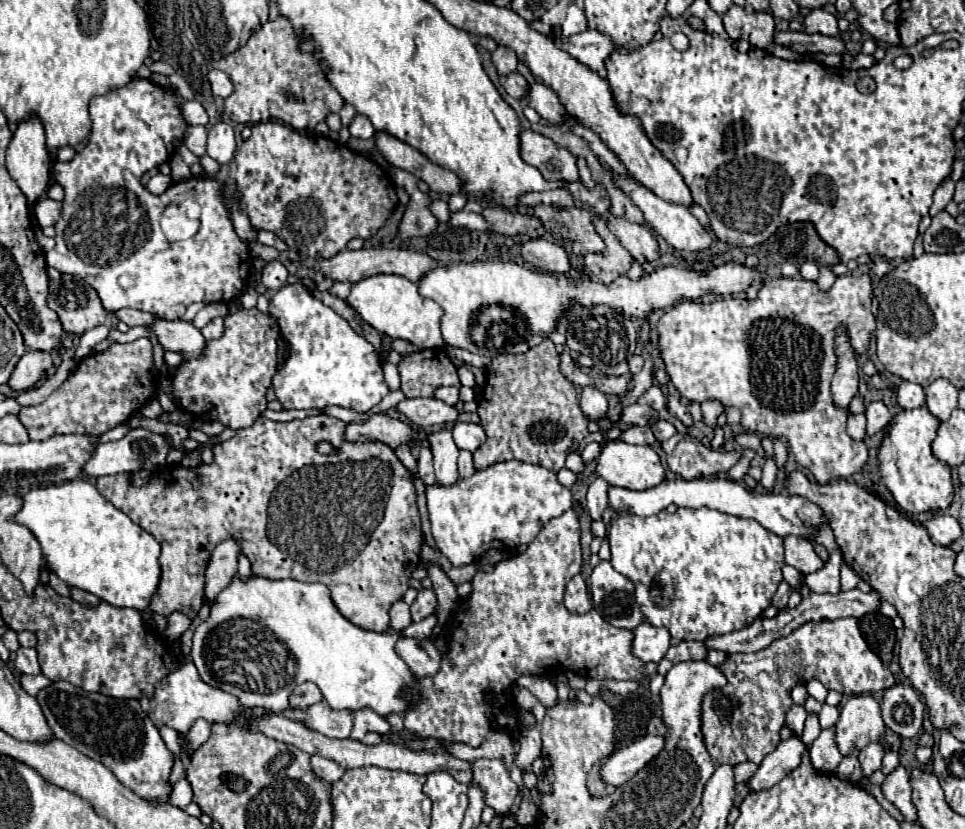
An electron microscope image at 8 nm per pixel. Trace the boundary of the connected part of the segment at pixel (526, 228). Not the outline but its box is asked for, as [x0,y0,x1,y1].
[483,207,541,235]

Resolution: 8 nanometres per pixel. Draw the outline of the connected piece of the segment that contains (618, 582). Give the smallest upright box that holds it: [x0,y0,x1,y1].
[591,561,645,631]

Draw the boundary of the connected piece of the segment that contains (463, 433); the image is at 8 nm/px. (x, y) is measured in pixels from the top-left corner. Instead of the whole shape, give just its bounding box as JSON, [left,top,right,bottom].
[453,421,485,451]

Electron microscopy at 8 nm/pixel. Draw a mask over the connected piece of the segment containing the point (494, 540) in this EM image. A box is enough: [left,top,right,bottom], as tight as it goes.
[427,461,573,565]

